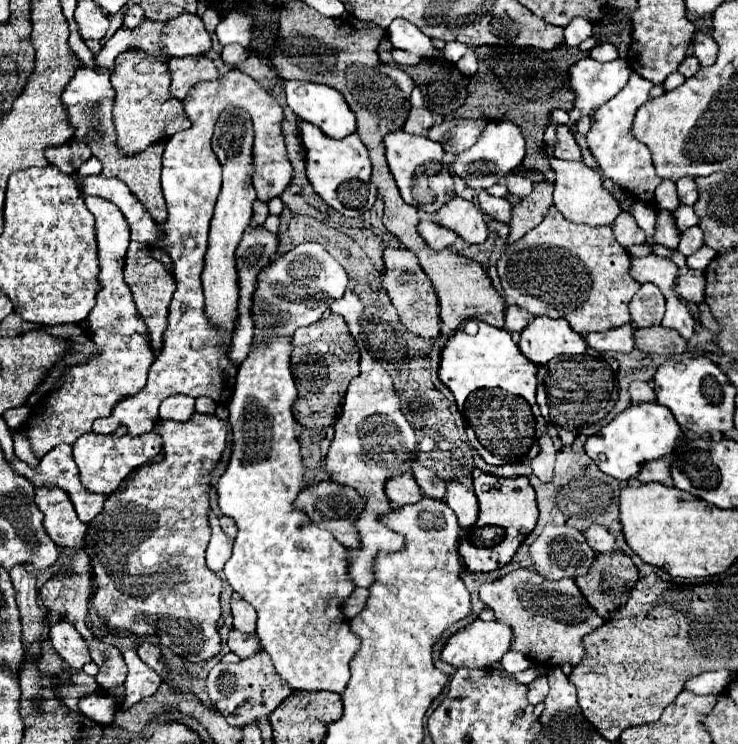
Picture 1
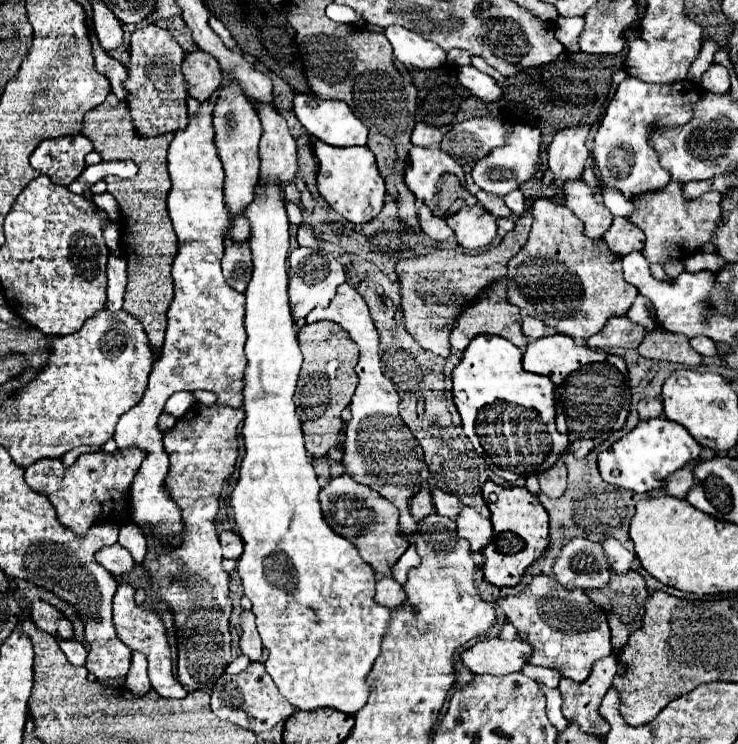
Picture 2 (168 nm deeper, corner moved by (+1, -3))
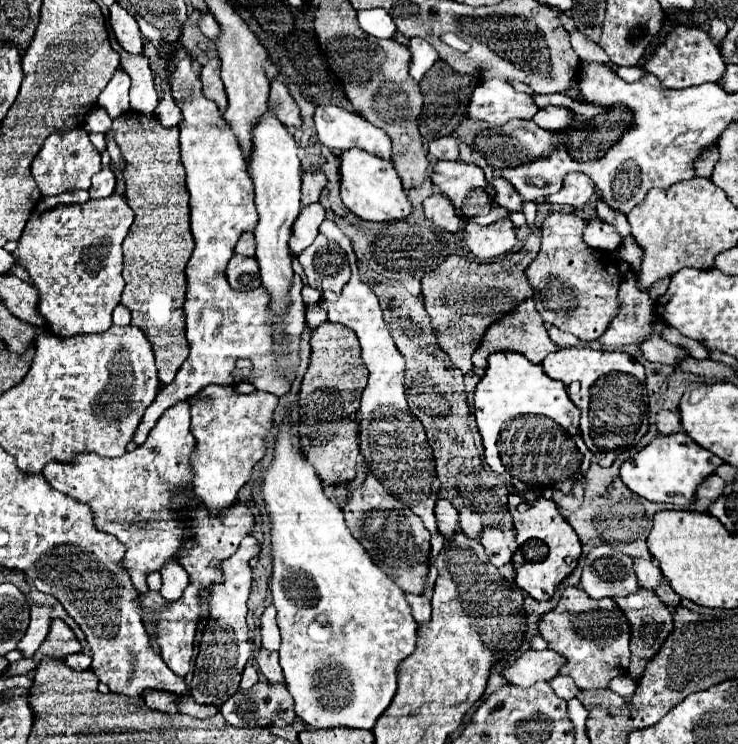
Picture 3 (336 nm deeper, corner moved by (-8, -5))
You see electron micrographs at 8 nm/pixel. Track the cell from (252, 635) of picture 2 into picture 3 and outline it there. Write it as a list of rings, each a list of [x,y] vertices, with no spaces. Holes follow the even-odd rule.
[[[261,649],[257,655],[257,663],[261,673],[267,677],[269,683],[283,683],[285,677],[281,675],[281,665],[279,665],[279,653]]]

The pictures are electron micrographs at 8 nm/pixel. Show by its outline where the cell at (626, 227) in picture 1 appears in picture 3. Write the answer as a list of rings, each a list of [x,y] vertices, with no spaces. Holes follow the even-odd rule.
[[[627,237],[627,239],[623,241],[623,245],[619,247],[619,255],[631,265],[631,269],[633,269],[635,273],[639,271],[641,259],[643,259],[643,251],[641,251],[641,247],[635,243],[633,237]]]

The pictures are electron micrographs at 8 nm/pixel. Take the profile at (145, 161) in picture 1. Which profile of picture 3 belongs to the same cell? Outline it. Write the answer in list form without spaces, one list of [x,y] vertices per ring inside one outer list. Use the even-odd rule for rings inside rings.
[[[135,111],[113,119],[113,125],[117,127],[111,131],[111,137],[127,161],[123,173],[127,203],[135,213],[135,221],[123,241],[123,277],[127,285],[121,303],[131,311],[131,325],[139,327],[153,347],[159,383],[169,385],[189,355],[183,313],[187,291],[185,265],[195,247],[189,231],[189,191],[179,155],[179,127],[161,127],[153,115]]]

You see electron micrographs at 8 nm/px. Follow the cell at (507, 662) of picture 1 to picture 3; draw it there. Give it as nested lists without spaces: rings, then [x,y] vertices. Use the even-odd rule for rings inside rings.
[[[563,675],[555,677],[549,685],[551,685],[551,687],[555,689],[555,693],[557,693],[561,699],[565,699],[565,701],[573,699],[573,697],[577,695],[577,691],[579,691],[579,687],[573,683],[573,679],[571,679],[571,677],[563,677]]]

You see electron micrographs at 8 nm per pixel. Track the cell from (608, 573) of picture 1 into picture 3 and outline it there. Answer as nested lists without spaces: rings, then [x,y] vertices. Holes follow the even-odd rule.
[[[639,589],[637,593],[631,593],[627,597],[617,597],[619,609],[625,613],[631,625],[631,665],[629,665],[629,677],[631,679],[641,679],[641,673],[645,671],[645,665],[653,655],[657,655],[657,649],[665,643],[669,633],[673,631],[673,615],[671,611],[659,601],[659,597],[653,591]]]

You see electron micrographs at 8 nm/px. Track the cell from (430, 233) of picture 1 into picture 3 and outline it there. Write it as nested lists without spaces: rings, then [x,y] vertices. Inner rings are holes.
[[[435,191],[433,195],[429,195],[423,201],[423,207],[425,207],[425,217],[431,223],[435,223],[435,225],[439,225],[439,227],[443,227],[451,233],[459,231],[459,221],[461,219],[457,217],[453,203],[449,203],[449,199],[445,199],[445,195]]]

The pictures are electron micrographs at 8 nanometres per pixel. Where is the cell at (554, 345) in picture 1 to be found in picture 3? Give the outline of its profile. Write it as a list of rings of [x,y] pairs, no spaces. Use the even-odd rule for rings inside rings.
[[[569,347],[569,349],[559,349],[553,355],[547,355],[541,366],[549,377],[559,379],[567,385],[569,389],[569,397],[573,403],[579,403],[579,407],[583,409],[585,403],[585,395],[589,395],[589,387],[593,387],[593,383],[601,383],[601,379],[605,379],[605,375],[609,375],[609,371],[621,371],[621,375],[645,375],[643,365],[639,361],[635,361],[629,353],[623,351],[595,351],[589,347]]]

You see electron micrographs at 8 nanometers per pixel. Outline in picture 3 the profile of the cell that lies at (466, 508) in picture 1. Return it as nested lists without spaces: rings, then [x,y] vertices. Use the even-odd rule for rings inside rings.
[[[485,529],[481,533],[481,545],[485,547],[489,563],[493,563],[495,567],[513,563],[513,555],[517,551],[517,541],[513,531],[507,533],[501,529]]]

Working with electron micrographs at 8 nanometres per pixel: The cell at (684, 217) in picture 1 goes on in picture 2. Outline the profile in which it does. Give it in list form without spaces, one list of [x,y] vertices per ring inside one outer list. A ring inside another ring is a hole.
[[[670,181],[660,191],[636,197],[634,205],[636,209],[628,219],[646,233],[646,247],[642,253],[650,263],[662,263],[670,257],[680,261],[688,259],[702,243],[712,239],[712,233],[720,221],[720,193],[710,191],[698,199],[684,199],[682,183],[678,181]]]

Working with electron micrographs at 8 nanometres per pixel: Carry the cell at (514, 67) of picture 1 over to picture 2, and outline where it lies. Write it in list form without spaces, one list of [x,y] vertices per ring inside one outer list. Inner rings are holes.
[[[564,51],[556,61],[548,63],[548,65],[538,65],[538,67],[530,67],[524,69],[516,75],[506,77],[508,85],[504,87],[504,83],[498,81],[498,85],[504,91],[504,97],[496,103],[484,103],[478,97],[468,97],[464,101],[464,105],[460,105],[454,123],[466,121],[470,117],[502,117],[504,121],[510,123],[526,123],[526,125],[534,125],[542,131],[542,145],[540,145],[540,171],[526,181],[520,191],[526,197],[554,197],[556,195],[556,187],[552,185],[544,185],[542,183],[542,171],[546,169],[546,147],[552,141],[552,135],[564,127],[570,125],[580,125],[580,123],[594,123],[598,121],[600,115],[600,107],[608,97],[608,81],[610,75],[614,73],[614,69],[624,67],[624,57],[626,51],[614,55],[588,55],[588,53],[570,53]]]

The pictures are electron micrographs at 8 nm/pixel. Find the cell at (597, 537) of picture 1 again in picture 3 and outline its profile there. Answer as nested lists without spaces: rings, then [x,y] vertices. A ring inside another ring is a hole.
[[[633,559],[633,561],[635,561],[635,571],[637,571],[637,577],[639,577],[639,585],[643,589],[655,591],[661,585],[661,579],[663,579],[663,573],[657,567],[657,563],[655,561],[645,561],[645,559]]]

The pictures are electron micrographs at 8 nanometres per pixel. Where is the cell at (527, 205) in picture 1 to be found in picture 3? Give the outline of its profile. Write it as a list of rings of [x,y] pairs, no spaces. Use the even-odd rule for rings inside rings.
[[[535,229],[525,239],[523,249],[515,255],[507,255],[491,263],[475,263],[465,257],[447,257],[435,271],[423,277],[425,309],[439,337],[439,345],[463,373],[473,371],[471,355],[479,347],[491,323],[497,323],[501,317],[513,311],[517,303],[533,297],[533,287],[525,277],[525,269],[537,257],[539,245],[541,233]]]

